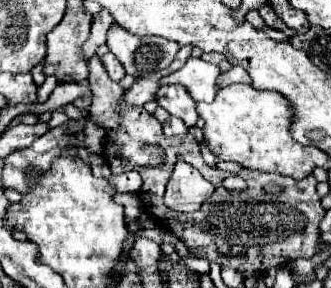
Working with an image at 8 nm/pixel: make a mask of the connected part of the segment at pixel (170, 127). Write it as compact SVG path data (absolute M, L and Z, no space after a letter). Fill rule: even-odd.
M157 106L155 108L155 112L153 112L153 116L161 122L161 126L163 126L163 132L167 134L167 136L185 136L187 134L187 128L183 126L183 122L179 120L179 118L173 118L173 116L169 116L161 106Z

